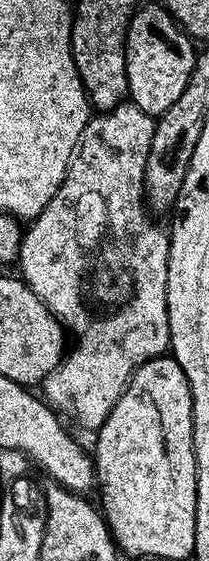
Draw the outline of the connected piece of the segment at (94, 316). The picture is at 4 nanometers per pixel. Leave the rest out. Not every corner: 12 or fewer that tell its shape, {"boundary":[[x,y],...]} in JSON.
{"boundary":[[88,118],[18,273],[75,347],[41,383],[91,432],[171,345],[156,119]]}

